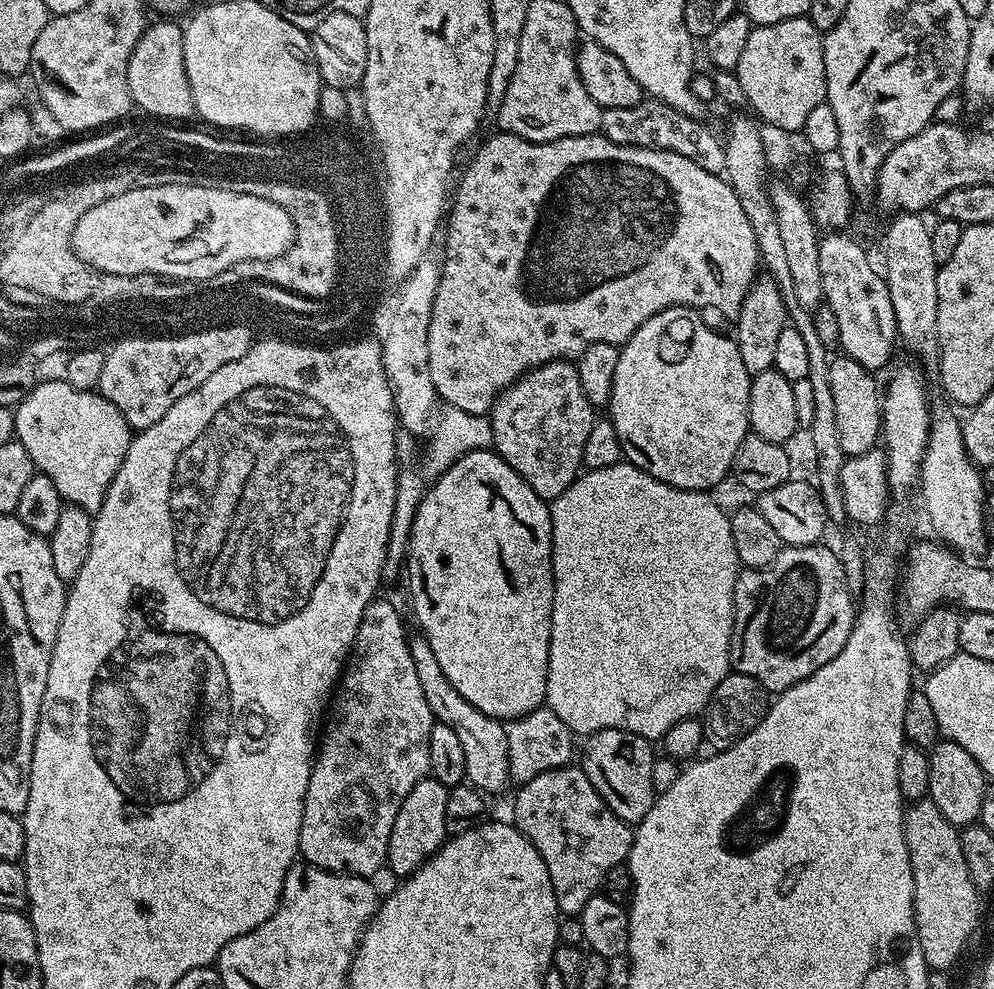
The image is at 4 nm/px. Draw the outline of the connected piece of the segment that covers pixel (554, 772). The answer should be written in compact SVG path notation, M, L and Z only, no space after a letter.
M565 766L546 769L536 777L519 785L516 792L516 805L512 808L511 819L514 827L527 838L542 854L542 862L546 862L546 870L550 874L550 882L554 886L554 898L561 913L565 917L579 917L580 911L590 902L590 898L601 891L606 874L614 870L614 866L627 861L632 849L633 825L627 824L594 790L590 778L586 778L583 767Z

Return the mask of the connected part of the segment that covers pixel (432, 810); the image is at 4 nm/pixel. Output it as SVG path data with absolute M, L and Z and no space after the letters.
M431 778L419 780L406 794L402 806L398 810L398 818L394 818L394 830L388 843L387 867L392 867L396 878L403 878L416 871L421 864L444 844L449 835L446 826L446 800L449 785Z

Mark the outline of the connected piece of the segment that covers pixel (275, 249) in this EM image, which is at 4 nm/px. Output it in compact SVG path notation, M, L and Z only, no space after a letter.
M162 185L154 186L148 189L126 190L126 194L118 194L114 198L106 198L106 202L98 202L78 222L72 231L70 241L72 250L76 257L82 262L86 262L91 268L96 268L99 272L106 274L118 274L119 276L138 276L138 275L156 275L163 278L171 278L173 281L178 280L197 280L204 281L213 279L222 275L226 271L232 270L232 267L243 260L269 260L284 255L292 246L292 241L296 239L296 227L292 225L292 216L282 206L270 202L266 198L258 198L244 193L232 193L226 189L210 189L208 186L194 185Z

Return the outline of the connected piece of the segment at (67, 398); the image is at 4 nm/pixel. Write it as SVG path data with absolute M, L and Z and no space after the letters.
M57 378L57 380L41 379L32 392L26 394L22 403L15 405L14 415L15 439L19 440L22 446L26 446L26 454L30 454L35 471L50 478L50 482L58 486L60 497L71 507L81 508L89 514L99 512L110 482L118 474L132 445L134 429L126 422L122 410L118 410L118 406L114 406L114 402L100 395L99 391L74 390L68 385L67 380Z

